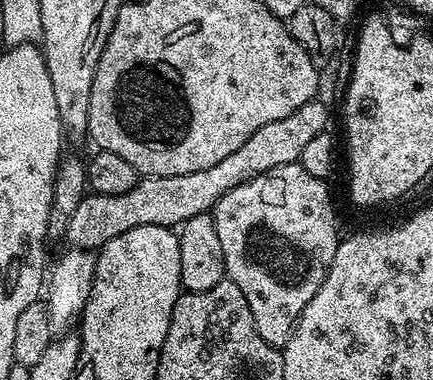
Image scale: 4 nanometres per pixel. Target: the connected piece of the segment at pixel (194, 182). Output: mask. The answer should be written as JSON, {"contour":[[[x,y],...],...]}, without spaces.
{"contour":[[[319,98],[310,100],[301,106],[301,110],[293,110],[289,118],[265,122],[265,126],[261,126],[261,130],[252,134],[242,146],[237,146],[233,154],[221,158],[221,162],[205,170],[197,170],[193,174],[144,176],[121,194],[100,192],[84,195],[67,223],[66,243],[77,248],[98,250],[113,238],[125,234],[125,230],[133,230],[137,226],[174,229],[197,214],[211,212],[215,203],[233,190],[233,186],[241,186],[269,170],[277,170],[277,166],[299,162],[305,145],[312,138],[317,138],[317,134],[328,131],[327,108],[321,101]]]}

